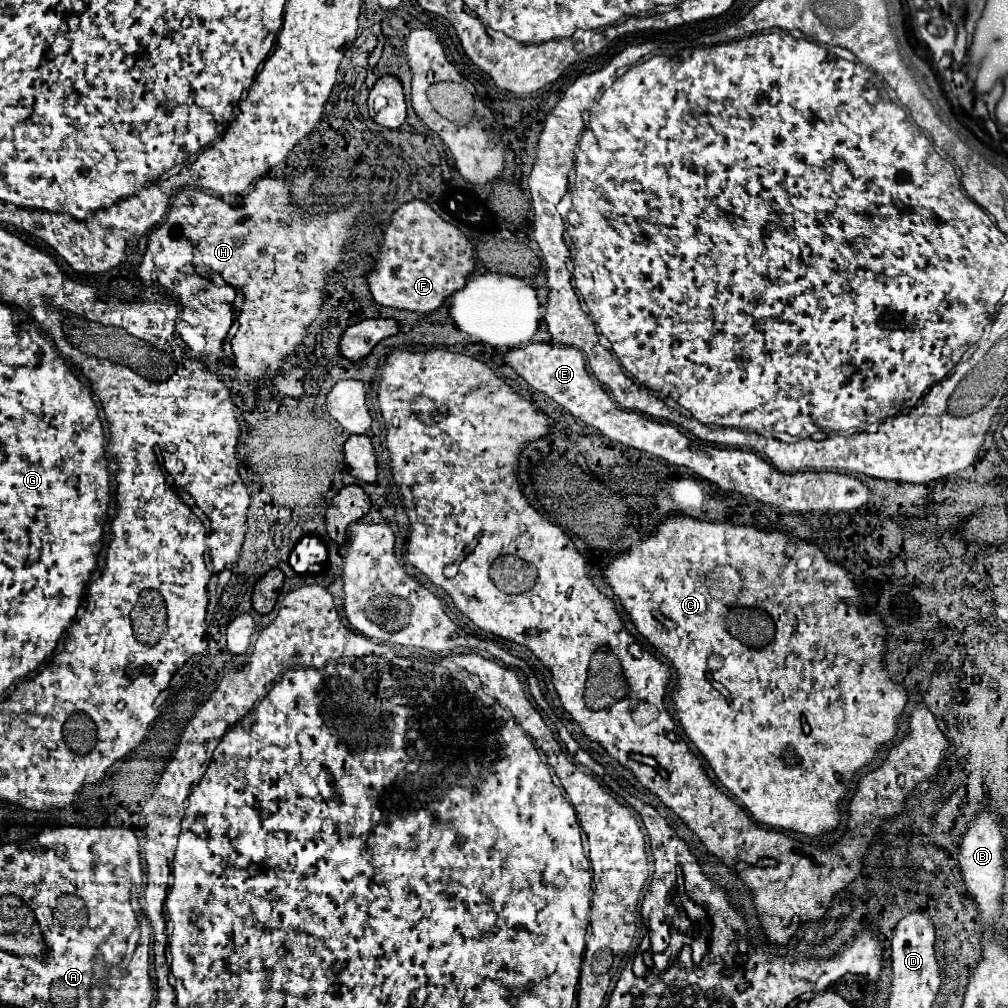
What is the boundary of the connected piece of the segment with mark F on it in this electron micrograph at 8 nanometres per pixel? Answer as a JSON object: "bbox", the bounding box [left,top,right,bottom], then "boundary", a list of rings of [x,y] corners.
{"bbox":[369,199,475,313],"boundary":[[[413,199],[405,205],[401,205],[393,217],[389,227],[385,229],[385,237],[381,243],[381,251],[377,255],[377,265],[369,273],[369,289],[373,299],[379,305],[395,307],[395,309],[407,309],[415,313],[433,313],[437,311],[447,297],[451,297],[455,291],[463,289],[467,283],[467,277],[475,271],[475,255],[473,245],[465,237],[463,231],[459,231],[455,225],[443,221],[427,201]]]}

